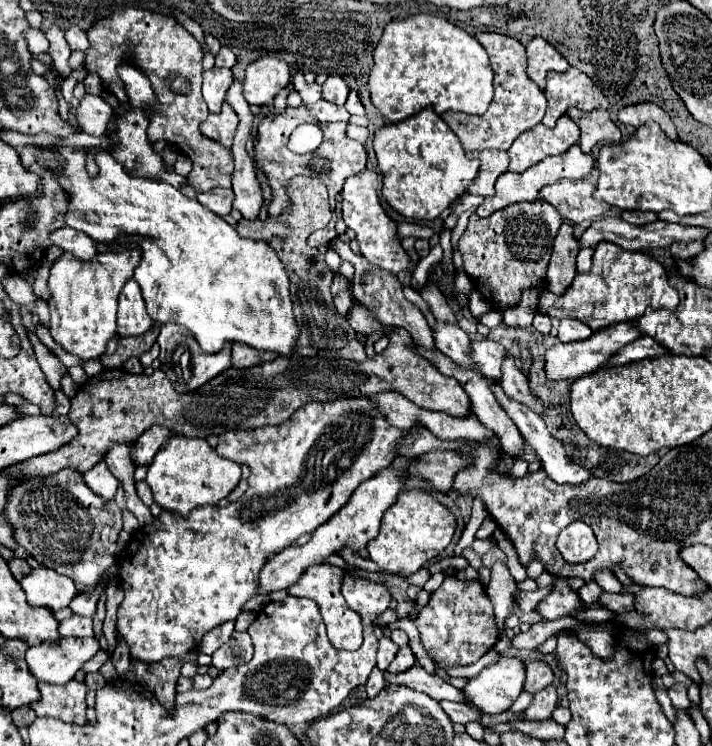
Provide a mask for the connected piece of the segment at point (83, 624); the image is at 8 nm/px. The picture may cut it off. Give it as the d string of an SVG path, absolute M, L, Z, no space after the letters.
M70 616L58 624L58 632L64 638L84 638L84 636L94 636L92 632L92 618L86 616Z

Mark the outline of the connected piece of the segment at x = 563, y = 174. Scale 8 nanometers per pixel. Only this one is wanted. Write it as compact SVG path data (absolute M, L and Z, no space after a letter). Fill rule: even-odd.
M576 144L574 148L566 150L562 156L550 156L550 158L542 160L542 164L532 166L532 168L528 168L528 170L522 172L522 174L504 172L504 174L496 180L496 196L494 196L494 198L486 198L486 200L478 206L476 214L482 216L482 218L486 218L486 216L490 216L492 212L496 212L496 210L500 210L500 208L506 208L506 206L510 206L510 204L516 204L516 202L534 202L536 196L538 196L538 192L540 192L540 188L544 188L544 186L548 186L548 184L554 184L554 182L558 182L558 180L562 180L562 178L572 178L572 180L584 178L584 176L588 176L588 172L590 172L592 168L594 168L594 158L592 158L592 154L584 154L584 152L578 148L578 144Z

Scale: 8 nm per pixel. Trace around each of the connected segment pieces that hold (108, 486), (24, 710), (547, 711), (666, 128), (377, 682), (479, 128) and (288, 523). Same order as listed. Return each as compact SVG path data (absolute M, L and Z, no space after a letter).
M96 464L92 470L84 472L84 480L88 484L88 488L92 492L96 492L98 496L106 498L106 500L112 500L114 494L116 494L116 488L118 488L118 480L112 476L112 472L106 468L106 464Z
M20 706L16 710L12 710L12 720L18 728L26 728L28 724L32 724L36 718L36 714L30 710L30 706Z
M548 686L534 694L530 706L524 710L524 720L550 720L552 710L556 708L556 688Z
M642 102L642 104L632 104L632 106L626 106L622 110L618 110L618 120L626 126L642 126L644 122L648 120L654 120L662 132L672 138L672 140L678 140L676 138L676 128L670 120L670 116L666 116L666 112L662 112L662 108L658 108L656 104L650 104L650 102Z
M374 668L372 674L370 674L370 678L368 678L368 682L366 682L366 696L368 696L368 698L376 698L378 692L380 692L384 686L386 686L386 684L384 684L382 672L378 672L378 668Z
M480 32L476 34L476 40L488 52L494 68L494 100L482 116L470 116L462 112L444 112L442 120L450 126L450 130L454 130L454 134L460 138L462 148L466 152L484 150L484 148L508 150L522 132L540 124L546 112L546 96L526 76L526 48L518 40L504 34L494 34L494 32Z
M368 398L310 402L296 410L282 426L228 430L218 436L218 456L250 468L248 490L236 504L198 508L190 520L162 512L152 524L138 530L120 552L118 566L124 602L118 608L116 630L130 646L130 656L146 662L183 656L195 650L206 632L234 620L242 604L256 594L258 572L266 560L286 546L296 544L302 534L312 534L328 522L350 500L358 484L392 464L404 436L406 432L390 426Z

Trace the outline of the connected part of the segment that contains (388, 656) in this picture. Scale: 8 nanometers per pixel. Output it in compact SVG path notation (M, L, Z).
M382 636L378 640L378 664L376 666L384 672L388 668L388 664L394 660L396 652L398 652L398 646L388 636Z

